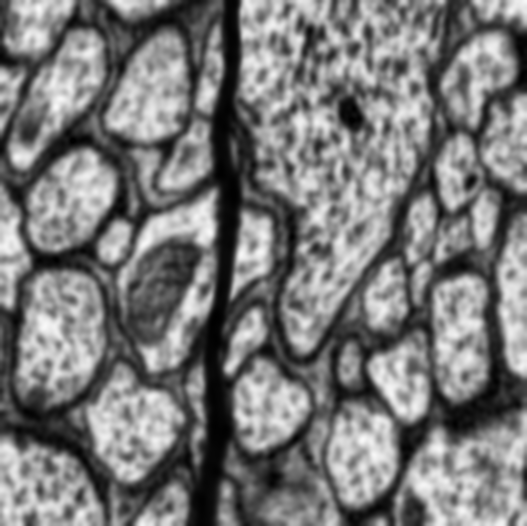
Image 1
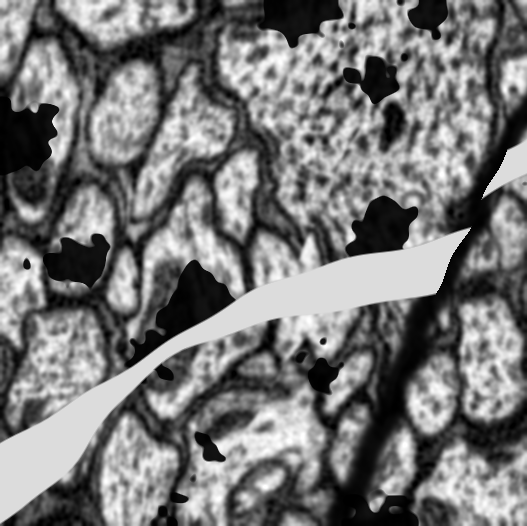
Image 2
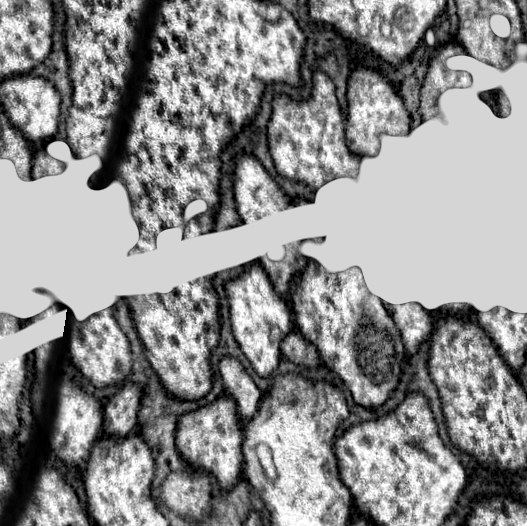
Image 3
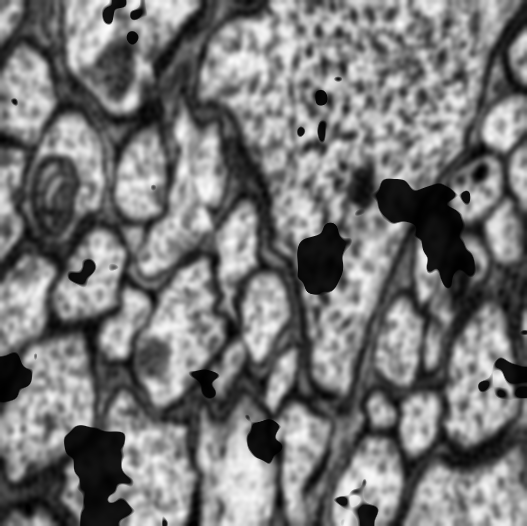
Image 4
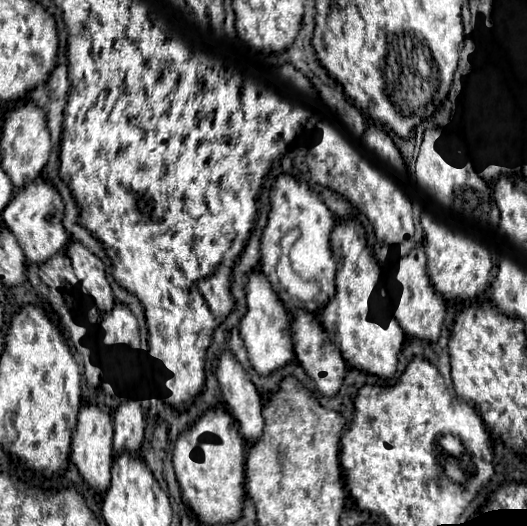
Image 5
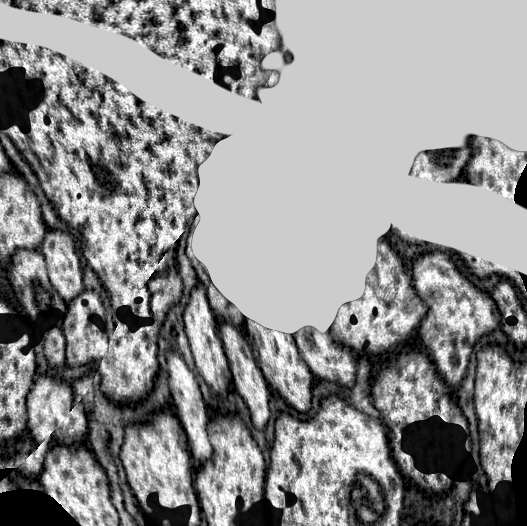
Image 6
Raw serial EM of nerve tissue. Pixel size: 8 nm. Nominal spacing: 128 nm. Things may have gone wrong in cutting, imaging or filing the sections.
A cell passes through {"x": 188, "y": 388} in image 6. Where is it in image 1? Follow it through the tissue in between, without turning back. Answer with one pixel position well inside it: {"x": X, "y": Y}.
{"x": 248, "y": 339}

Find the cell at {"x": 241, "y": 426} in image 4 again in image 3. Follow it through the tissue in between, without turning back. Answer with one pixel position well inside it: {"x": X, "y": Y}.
{"x": 296, "y": 421}

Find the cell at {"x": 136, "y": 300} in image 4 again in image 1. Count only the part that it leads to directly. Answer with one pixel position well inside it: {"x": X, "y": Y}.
{"x": 113, "y": 246}

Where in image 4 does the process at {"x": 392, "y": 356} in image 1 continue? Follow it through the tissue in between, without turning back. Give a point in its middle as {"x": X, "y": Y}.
{"x": 420, "y": 414}

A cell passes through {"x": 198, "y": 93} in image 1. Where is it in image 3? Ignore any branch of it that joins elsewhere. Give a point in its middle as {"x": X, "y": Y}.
{"x": 307, "y": 145}

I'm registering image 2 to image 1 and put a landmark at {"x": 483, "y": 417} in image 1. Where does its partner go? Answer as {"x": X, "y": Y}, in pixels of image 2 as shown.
{"x": 508, "y": 422}

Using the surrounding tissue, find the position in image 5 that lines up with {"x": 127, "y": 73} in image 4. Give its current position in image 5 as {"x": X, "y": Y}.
{"x": 399, "y": 82}

